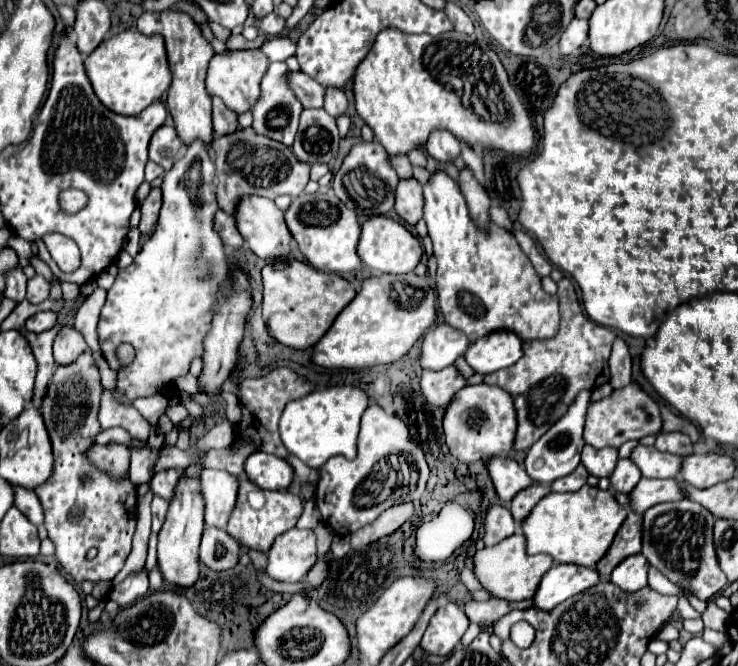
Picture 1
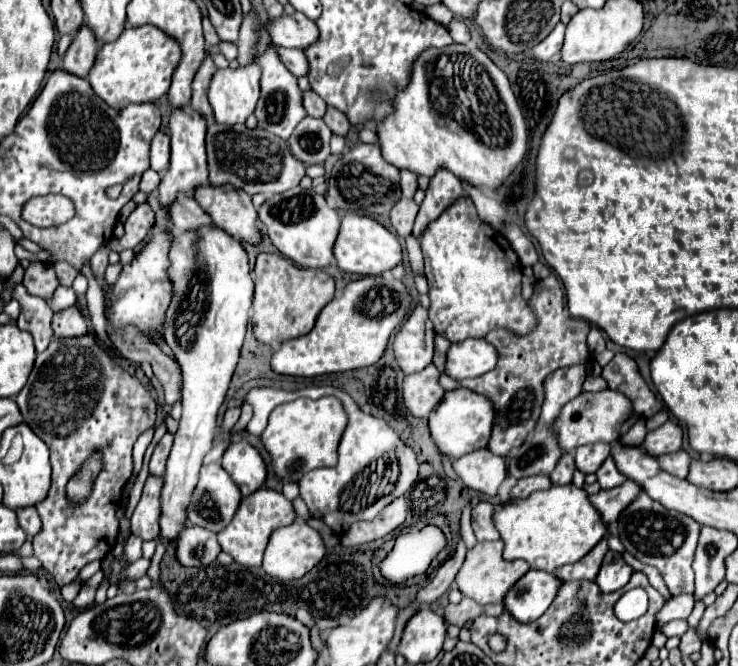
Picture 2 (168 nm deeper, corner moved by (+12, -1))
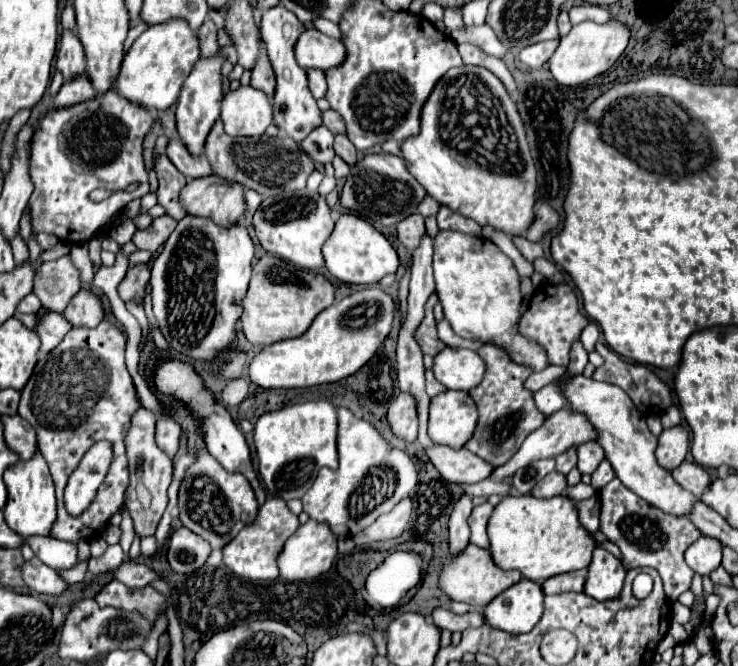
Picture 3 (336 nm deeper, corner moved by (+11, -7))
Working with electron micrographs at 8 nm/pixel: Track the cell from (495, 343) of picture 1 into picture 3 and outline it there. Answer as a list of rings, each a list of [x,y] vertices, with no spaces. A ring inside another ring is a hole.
[[[445,348],[435,356],[435,378],[451,390],[471,390],[485,376],[485,360],[467,348]]]

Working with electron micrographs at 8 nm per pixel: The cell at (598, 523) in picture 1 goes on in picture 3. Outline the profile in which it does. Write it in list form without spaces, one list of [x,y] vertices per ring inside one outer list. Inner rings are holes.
[[[565,494],[553,498],[505,496],[495,506],[487,532],[493,562],[503,570],[519,570],[525,578],[537,582],[587,568],[593,548],[597,546],[593,534],[581,526],[575,502]]]

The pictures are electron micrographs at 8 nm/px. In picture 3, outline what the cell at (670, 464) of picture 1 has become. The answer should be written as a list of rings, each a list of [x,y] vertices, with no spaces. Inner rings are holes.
[[[683,460],[683,462],[679,464],[679,468],[673,470],[673,478],[675,478],[685,490],[693,492],[695,496],[701,496],[701,494],[705,492],[705,488],[711,484],[709,472],[707,472],[703,466],[699,466],[699,464],[695,464],[695,462],[687,462],[687,460]]]

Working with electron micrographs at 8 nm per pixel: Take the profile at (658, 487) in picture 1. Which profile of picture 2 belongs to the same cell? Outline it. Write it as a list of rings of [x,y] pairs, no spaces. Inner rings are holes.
[[[626,480],[624,484],[612,488],[612,490],[600,490],[594,496],[590,496],[592,506],[598,510],[598,514],[604,518],[606,524],[612,524],[618,520],[620,512],[642,492],[642,488],[632,482]]]

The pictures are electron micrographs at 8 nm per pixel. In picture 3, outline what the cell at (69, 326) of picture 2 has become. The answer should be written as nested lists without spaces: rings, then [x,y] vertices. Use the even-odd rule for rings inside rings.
[[[79,290],[77,296],[73,296],[69,306],[65,308],[63,316],[73,328],[93,328],[103,320],[103,306],[93,292]]]

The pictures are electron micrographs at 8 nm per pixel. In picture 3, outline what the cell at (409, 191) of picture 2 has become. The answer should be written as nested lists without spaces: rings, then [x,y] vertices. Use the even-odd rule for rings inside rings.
[[[429,194],[421,200],[421,204],[417,206],[417,212],[421,214],[421,216],[429,216],[429,214],[437,214],[437,208],[439,208],[439,204],[437,204],[437,200],[433,200]]]

